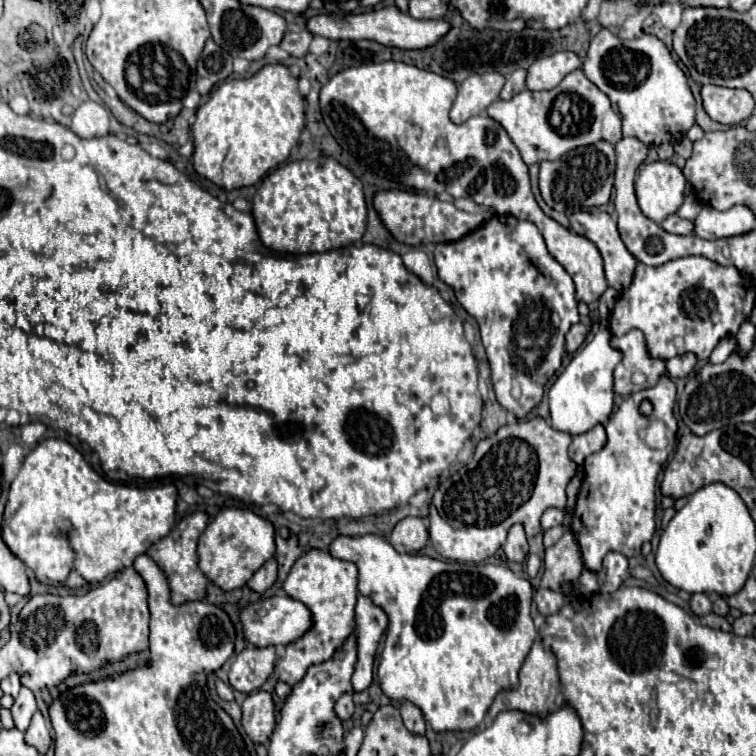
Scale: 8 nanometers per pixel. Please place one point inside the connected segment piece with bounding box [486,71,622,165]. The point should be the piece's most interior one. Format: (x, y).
(533, 119)

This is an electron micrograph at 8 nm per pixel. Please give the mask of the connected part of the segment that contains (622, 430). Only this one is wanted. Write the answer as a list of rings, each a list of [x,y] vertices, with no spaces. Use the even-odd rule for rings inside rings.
[[[662,375],[656,387],[624,397],[622,405],[606,425],[606,447],[584,461],[586,475],[582,479],[570,527],[580,547],[582,563],[588,571],[598,573],[602,569],[602,559],[608,551],[620,551],[626,557],[638,557],[642,543],[652,539],[656,529],[656,477],[664,461],[668,459],[670,449],[650,449],[642,441],[642,429],[646,429],[650,421],[660,419],[672,433],[670,445],[674,445],[674,435],[678,431],[678,421],[674,417],[674,401],[676,385],[668,375]],[[642,401],[652,403],[650,415],[640,413]]]

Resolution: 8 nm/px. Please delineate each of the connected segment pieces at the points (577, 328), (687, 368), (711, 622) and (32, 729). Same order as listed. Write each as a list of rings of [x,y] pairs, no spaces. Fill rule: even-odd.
[[[586,323],[572,325],[570,331],[566,333],[566,351],[568,351],[568,353],[576,353],[576,349],[584,343],[586,333],[588,333],[588,325],[586,325]]]
[[[684,353],[684,355],[676,355],[676,357],[668,359],[666,369],[668,369],[670,377],[686,377],[694,369],[696,363],[698,363],[698,359],[694,353]]]
[[[708,613],[704,617],[700,617],[700,623],[712,629],[720,629],[720,631],[732,631],[732,625],[726,621],[726,617],[720,617],[716,613]]]
[[[40,711],[34,713],[34,717],[30,721],[30,727],[26,729],[26,743],[36,747],[40,755],[44,755],[50,749],[50,745],[52,745],[52,737],[50,737],[46,719],[42,717]]]

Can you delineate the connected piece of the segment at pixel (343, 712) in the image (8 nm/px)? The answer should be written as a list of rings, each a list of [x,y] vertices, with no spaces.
[[[344,693],[336,703],[334,703],[334,711],[340,719],[350,719],[354,713],[354,703],[352,703],[352,695]]]

